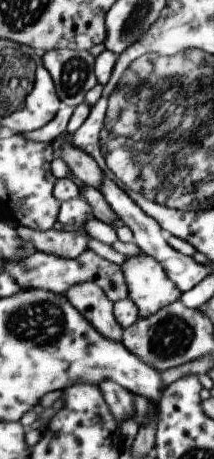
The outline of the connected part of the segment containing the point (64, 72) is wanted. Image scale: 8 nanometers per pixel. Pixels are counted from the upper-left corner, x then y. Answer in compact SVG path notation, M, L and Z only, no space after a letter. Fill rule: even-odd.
M48 50L41 54L41 60L46 71L52 78L56 95L62 104L76 107L84 101L86 91L96 85L96 76L93 72L94 57L88 51L82 50Z

